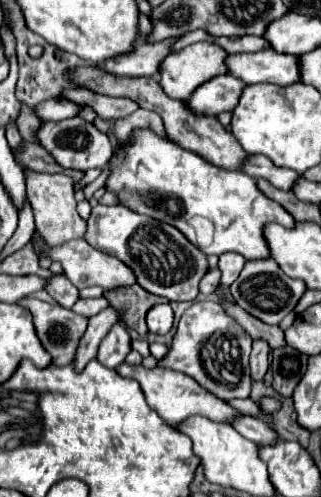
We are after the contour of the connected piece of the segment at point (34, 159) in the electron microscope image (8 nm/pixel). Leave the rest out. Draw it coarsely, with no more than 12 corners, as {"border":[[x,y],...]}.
{"border":[[23,142],[17,162],[33,172],[67,174],[73,182],[83,172],[61,168],[45,148]]}

